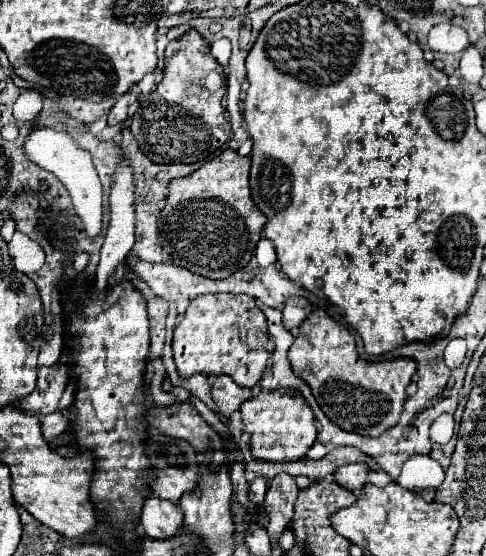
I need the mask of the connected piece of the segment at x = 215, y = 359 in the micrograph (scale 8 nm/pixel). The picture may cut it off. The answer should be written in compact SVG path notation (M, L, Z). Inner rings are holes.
M214 294L198 296L186 314L176 324L176 338L172 342L178 374L188 378L196 372L228 374L240 386L256 386L268 366L270 352L266 350L268 328L266 316L250 296L242 294Z

